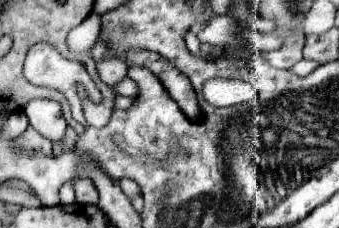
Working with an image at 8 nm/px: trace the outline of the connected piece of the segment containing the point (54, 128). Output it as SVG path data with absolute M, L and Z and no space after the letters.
M36 98L24 106L24 114L28 116L30 126L50 142L64 140L66 120L62 116L62 106L56 100Z

